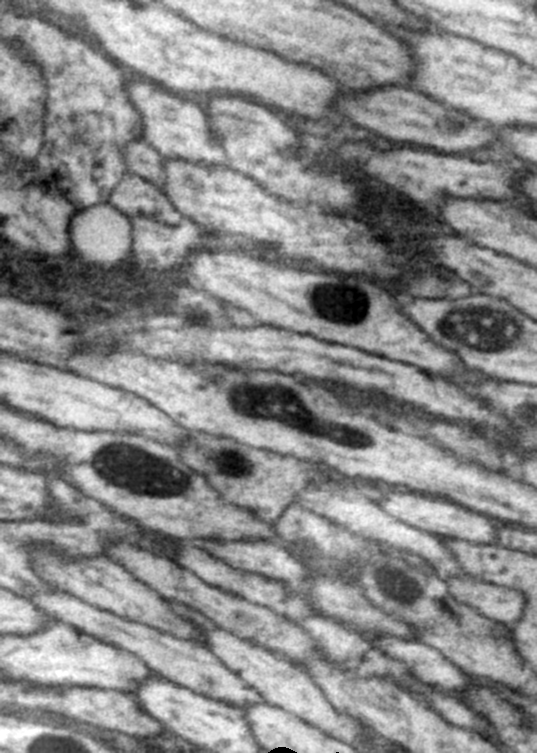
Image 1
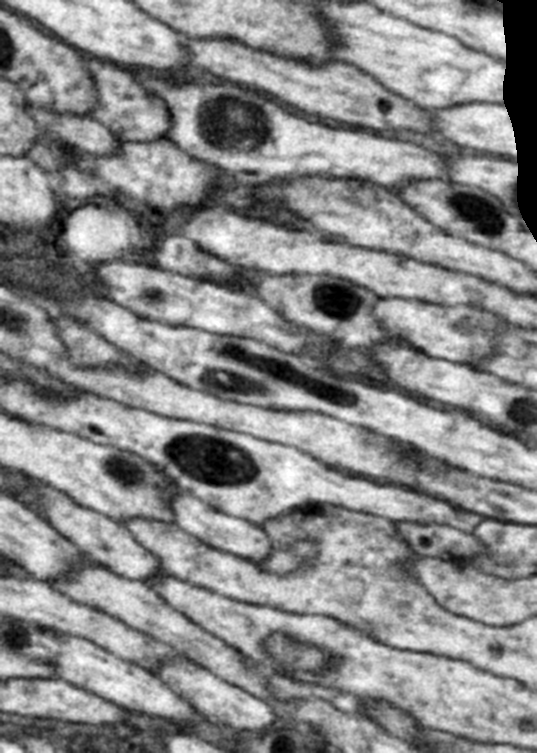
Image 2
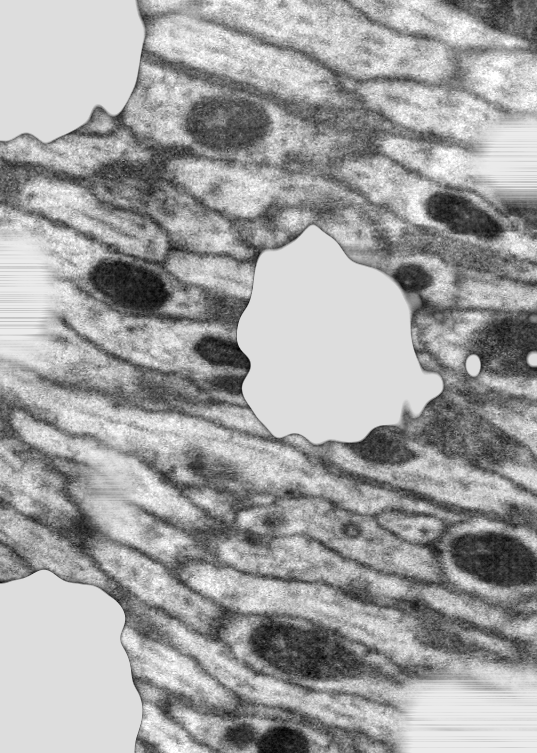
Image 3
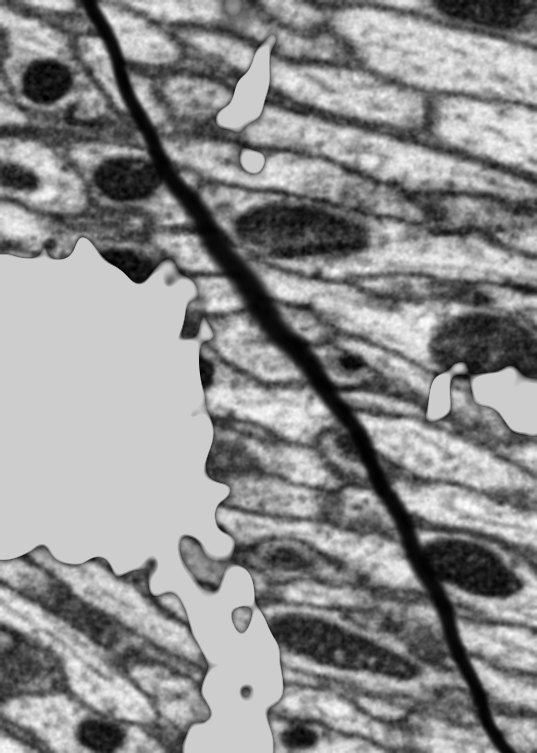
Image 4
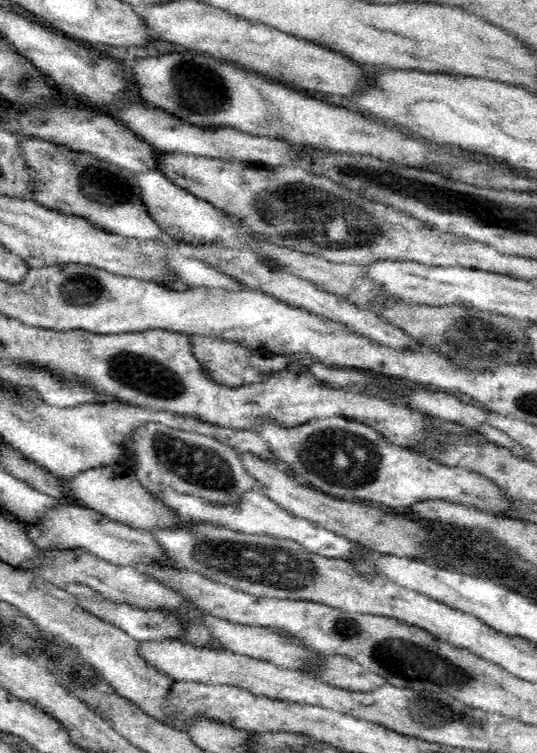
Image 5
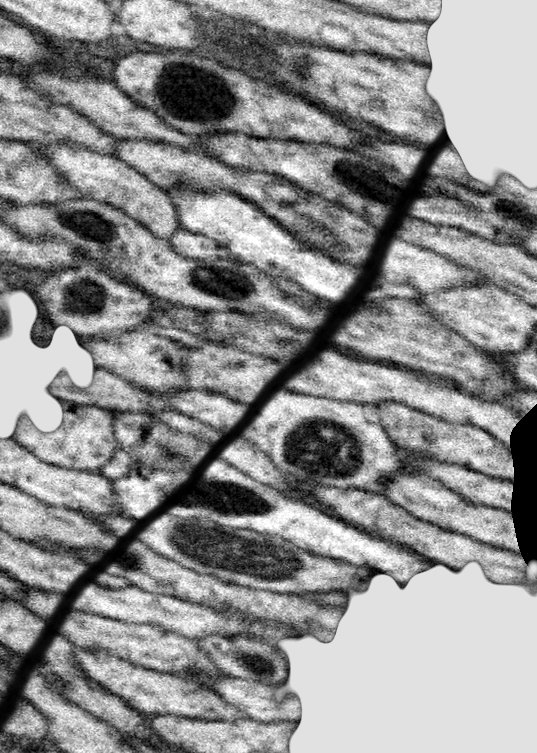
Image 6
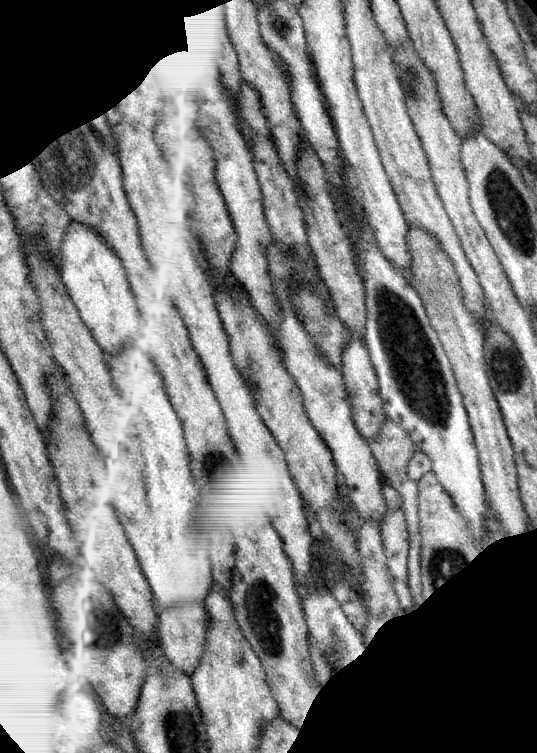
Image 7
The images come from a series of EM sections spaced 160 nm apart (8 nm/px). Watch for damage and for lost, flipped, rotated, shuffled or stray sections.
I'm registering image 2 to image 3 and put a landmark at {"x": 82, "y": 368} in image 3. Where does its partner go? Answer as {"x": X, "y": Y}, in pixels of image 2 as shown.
{"x": 82, "y": 368}

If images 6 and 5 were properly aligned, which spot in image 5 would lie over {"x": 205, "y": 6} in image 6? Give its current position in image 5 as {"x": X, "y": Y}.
{"x": 199, "y": 1}

